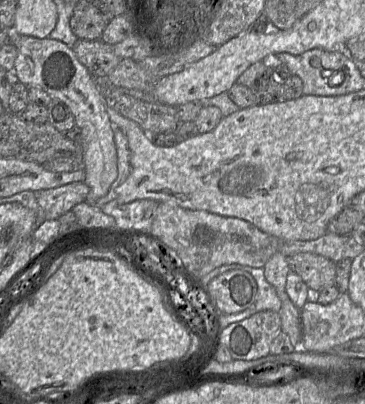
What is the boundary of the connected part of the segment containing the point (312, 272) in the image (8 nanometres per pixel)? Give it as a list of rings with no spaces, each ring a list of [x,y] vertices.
[[[302,252],[288,256],[291,271],[297,273],[307,286],[320,291],[334,286],[336,282],[336,263],[324,256]]]

